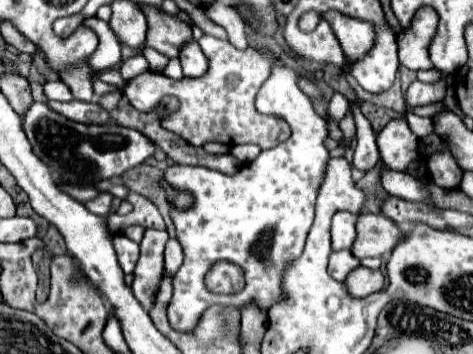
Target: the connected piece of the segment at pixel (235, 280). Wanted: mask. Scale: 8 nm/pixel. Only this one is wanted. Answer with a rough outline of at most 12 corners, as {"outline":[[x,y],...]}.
{"outline":[[216,262],[204,284],[216,294],[244,288],[244,272],[232,262]]}

